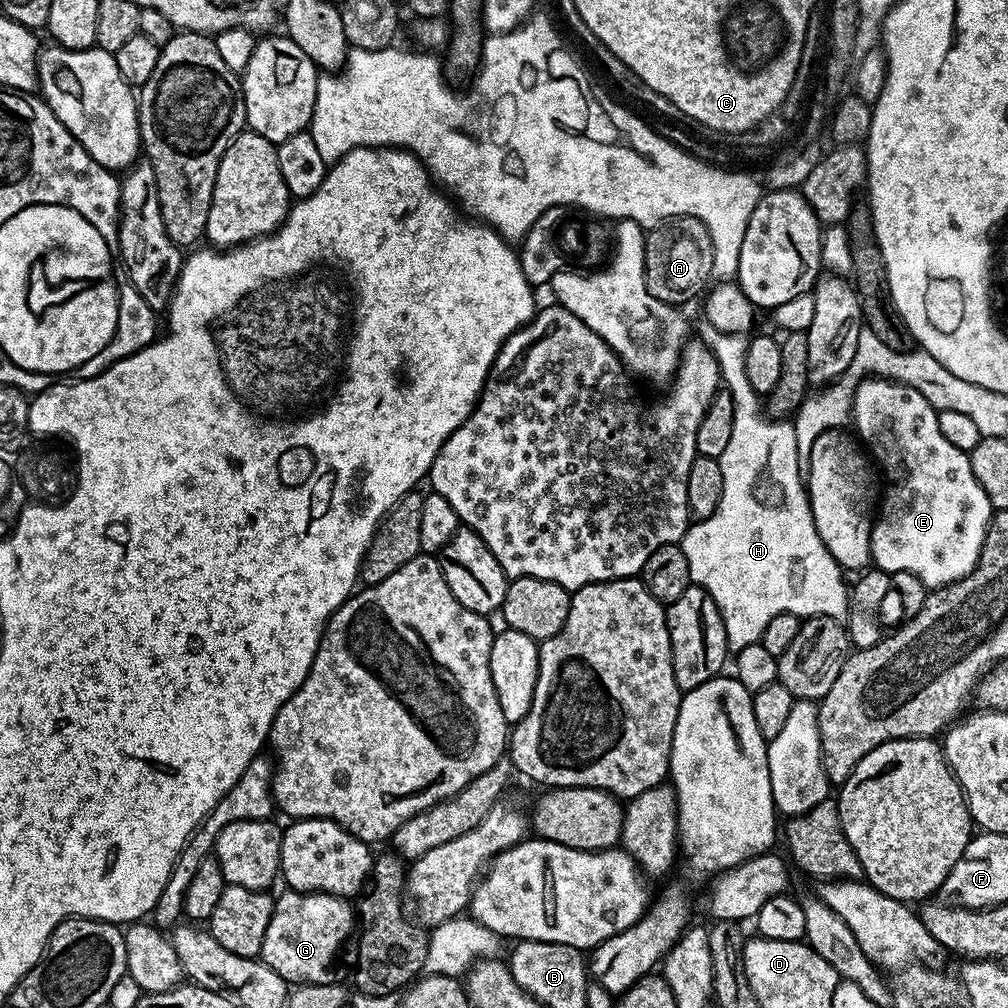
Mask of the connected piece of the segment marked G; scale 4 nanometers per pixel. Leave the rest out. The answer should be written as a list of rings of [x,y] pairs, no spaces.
[[[284,890],[280,897],[275,897],[259,959],[292,986],[333,983],[332,959],[344,939],[354,932],[354,908],[348,904],[351,903],[345,897],[325,892]]]

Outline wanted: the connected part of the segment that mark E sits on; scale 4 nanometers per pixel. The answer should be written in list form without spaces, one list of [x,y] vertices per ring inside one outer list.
[[[865,378],[861,380],[859,386],[856,387],[856,393],[852,399],[852,415],[850,420],[853,425],[856,423],[856,428],[854,427],[855,435],[859,437],[863,447],[870,453],[871,459],[878,465],[882,476],[882,471],[884,471],[884,476],[888,479],[888,492],[892,495],[886,497],[885,500],[883,497],[882,503],[879,505],[872,521],[872,537],[870,538],[871,563],[877,569],[889,574],[894,572],[914,574],[914,578],[921,580],[925,588],[929,590],[942,588],[946,584],[952,584],[955,580],[962,579],[978,562],[980,551],[982,550],[982,542],[986,538],[988,524],[992,521],[994,515],[990,498],[986,498],[986,490],[982,490],[982,486],[978,486],[978,478],[974,478],[974,470],[970,466],[968,453],[958,450],[958,446],[950,443],[943,436],[942,430],[938,430],[938,413],[935,408],[930,406],[930,402],[926,402],[926,398],[922,398],[922,394],[918,394],[918,390],[893,380],[885,380],[883,378]]]

